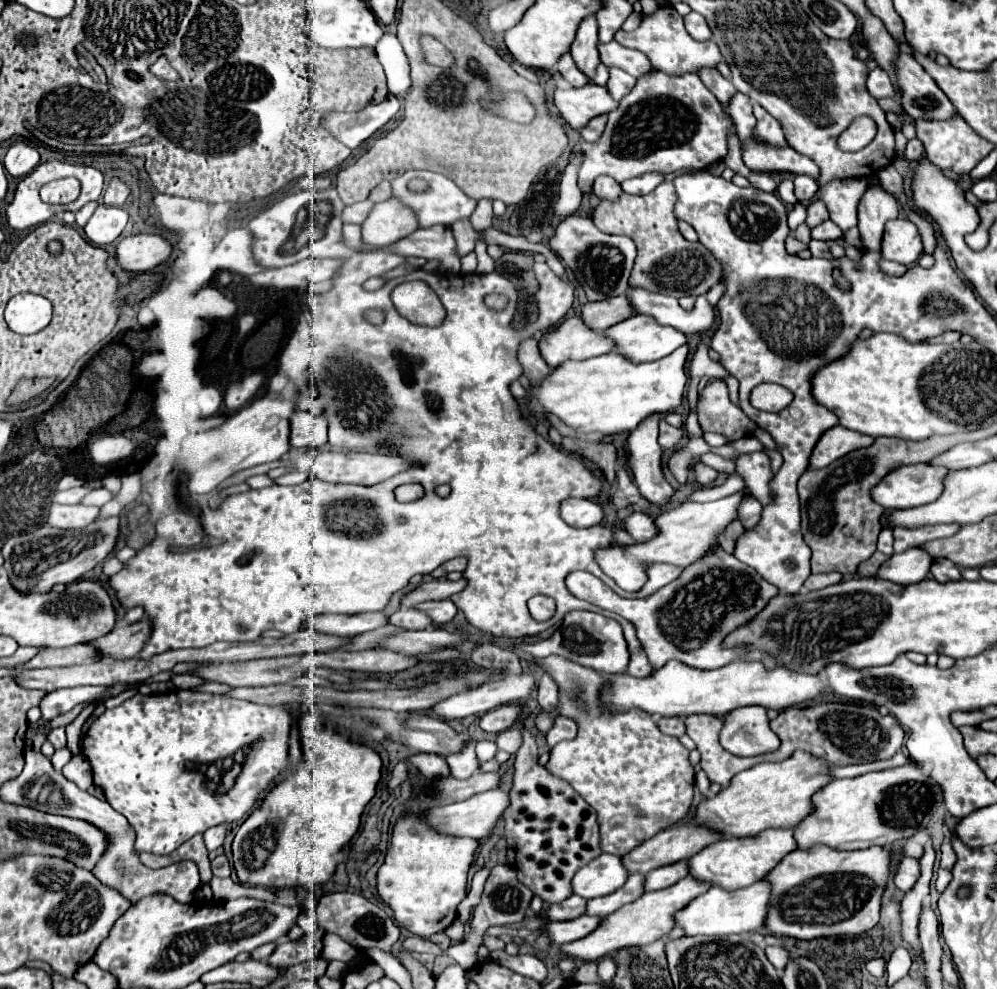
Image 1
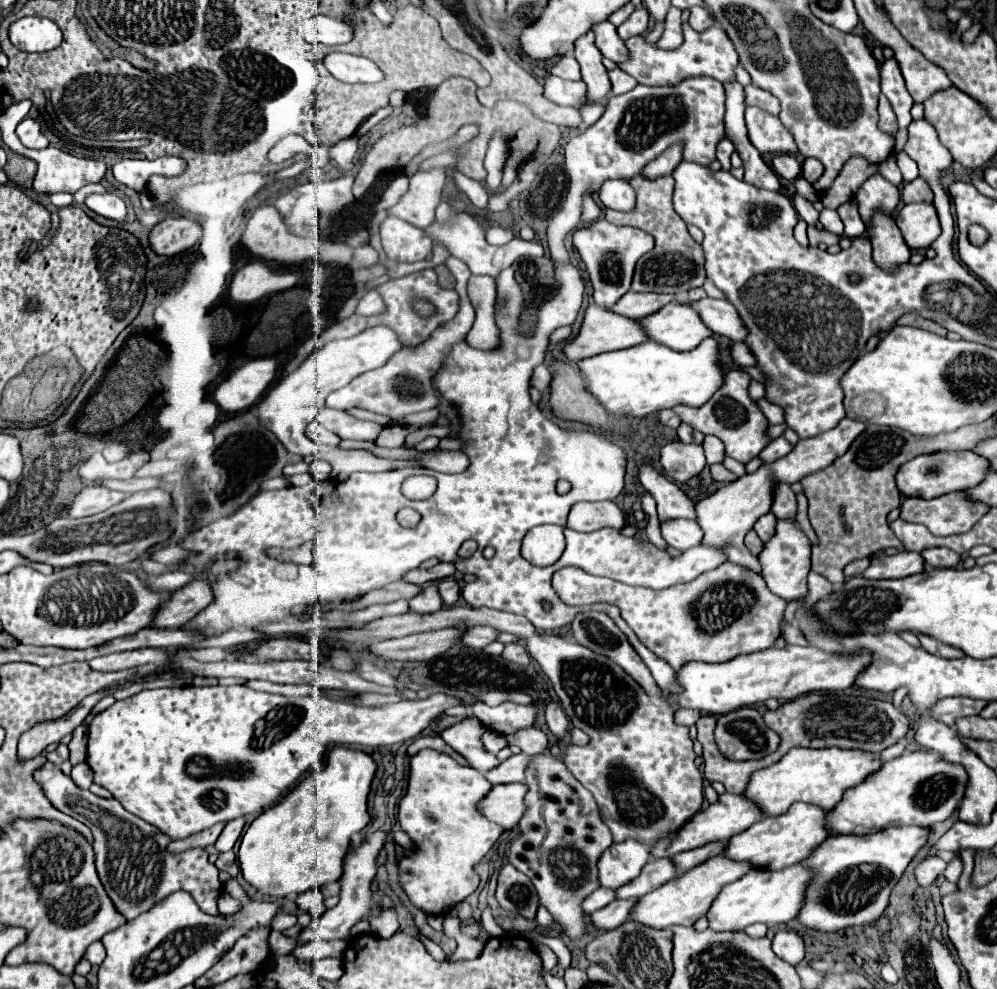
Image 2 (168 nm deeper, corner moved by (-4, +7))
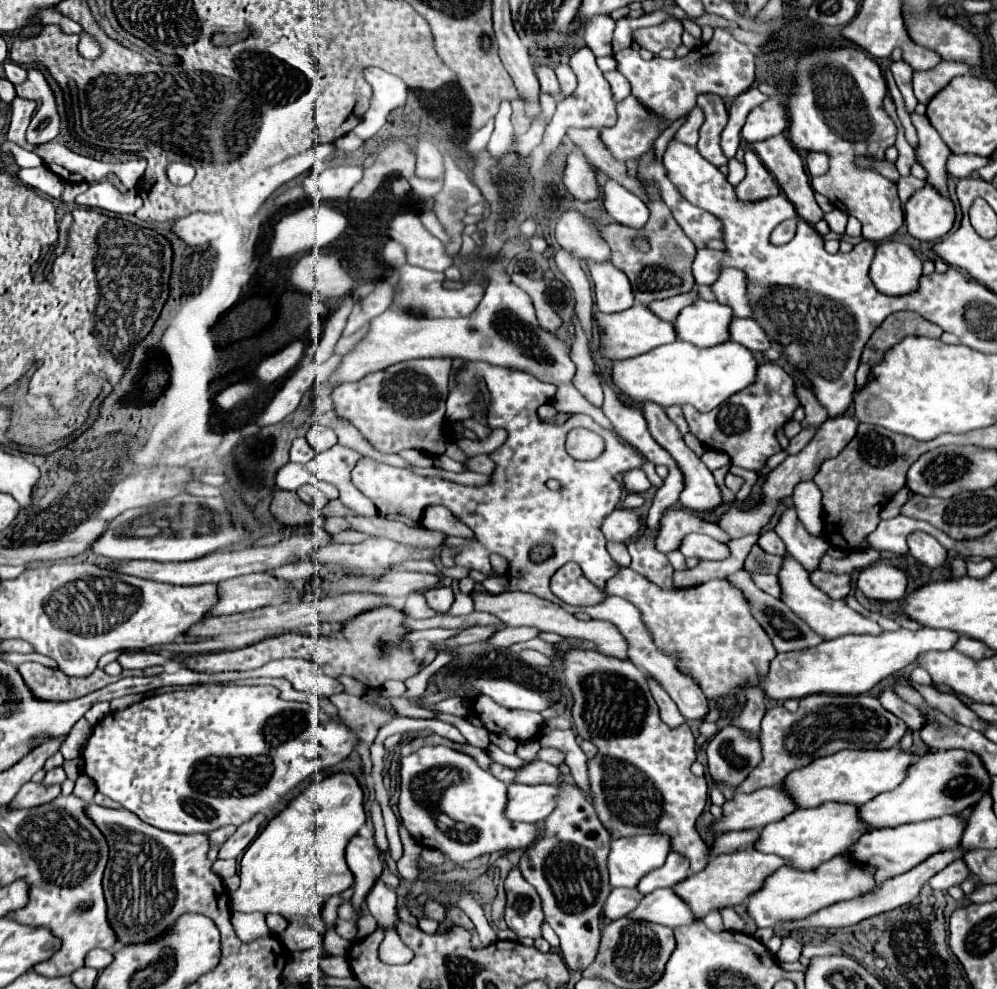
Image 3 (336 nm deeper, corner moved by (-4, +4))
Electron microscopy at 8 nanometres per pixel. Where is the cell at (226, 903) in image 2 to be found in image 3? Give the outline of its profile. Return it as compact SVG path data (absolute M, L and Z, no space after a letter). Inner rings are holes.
M233 911L231 923L233 923L235 933L241 941L253 941L257 937L271 935L271 931L265 923L265 915L261 915L261 913L237 913L237 911Z

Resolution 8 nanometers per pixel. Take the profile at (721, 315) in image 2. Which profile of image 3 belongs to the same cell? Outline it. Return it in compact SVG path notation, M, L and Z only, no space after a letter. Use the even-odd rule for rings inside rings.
M733 317L729 325L729 339L741 343L751 351L765 351L771 345L765 331L753 319Z

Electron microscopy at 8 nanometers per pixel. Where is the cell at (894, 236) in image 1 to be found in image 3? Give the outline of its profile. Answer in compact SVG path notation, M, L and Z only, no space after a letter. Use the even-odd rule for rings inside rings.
M925 185L905 203L905 223L909 235L919 241L939 241L953 227L953 219L953 201L941 197L929 185Z

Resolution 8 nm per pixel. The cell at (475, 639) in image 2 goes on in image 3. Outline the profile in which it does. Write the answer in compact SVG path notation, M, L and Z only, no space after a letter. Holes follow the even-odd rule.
M503 627L501 631L497 631L495 635L489 637L489 643L495 647L509 647L513 643L537 637L537 633L539 631L533 627Z

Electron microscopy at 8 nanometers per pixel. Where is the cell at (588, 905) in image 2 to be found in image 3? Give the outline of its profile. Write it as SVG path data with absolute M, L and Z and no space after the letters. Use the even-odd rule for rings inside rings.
M613 889L603 905L603 915L611 921L627 917L629 911L633 911L633 907L639 905L641 899L643 895L637 889Z

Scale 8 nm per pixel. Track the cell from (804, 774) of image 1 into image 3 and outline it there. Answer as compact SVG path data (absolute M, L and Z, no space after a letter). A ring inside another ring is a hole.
M899 747L873 749L873 751L845 749L815 759L807 767L791 771L779 787L785 789L789 797L793 797L793 803L797 803L797 807L817 807L817 803L827 803L827 801L861 805L879 793L895 789L903 781L909 763L911 763L909 753Z

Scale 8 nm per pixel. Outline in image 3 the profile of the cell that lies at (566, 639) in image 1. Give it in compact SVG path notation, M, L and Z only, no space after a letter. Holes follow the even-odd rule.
M649 679L649 689L651 689L651 695L653 695L659 711L661 711L661 719L669 727L679 727L681 723L685 723L685 717L677 711L677 705L673 703L673 699L661 689L661 685L655 679Z

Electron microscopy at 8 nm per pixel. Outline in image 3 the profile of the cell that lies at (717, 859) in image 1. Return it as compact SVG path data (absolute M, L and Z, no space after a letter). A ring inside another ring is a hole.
M823 803L815 809L795 809L781 821L763 827L759 839L755 841L755 851L779 855L789 867L809 871L831 857L845 853L847 847L855 843L865 831L869 831L869 827L859 819L857 807L843 803Z

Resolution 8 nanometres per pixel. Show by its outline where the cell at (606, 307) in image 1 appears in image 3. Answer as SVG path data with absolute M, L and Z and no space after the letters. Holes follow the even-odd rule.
M693 289L693 291L685 293L685 295L669 297L669 299L663 299L663 301L651 301L651 303L647 305L647 309L649 309L653 315L657 315L659 319L663 319L663 321L673 321L683 307L695 303L697 299L699 299L699 297L697 297L697 291Z

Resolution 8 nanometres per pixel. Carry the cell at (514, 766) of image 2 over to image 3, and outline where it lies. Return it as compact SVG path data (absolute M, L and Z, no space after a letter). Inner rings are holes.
M531 761L525 767L517 769L515 775L517 783L525 783L525 785L539 785L539 783L557 783L559 781L559 769L551 763L545 761Z

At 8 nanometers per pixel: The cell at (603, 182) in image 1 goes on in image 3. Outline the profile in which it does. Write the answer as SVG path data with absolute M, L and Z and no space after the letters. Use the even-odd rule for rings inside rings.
M613 179L603 187L603 205L613 221L635 229L643 227L649 219L649 209L645 207L645 203Z

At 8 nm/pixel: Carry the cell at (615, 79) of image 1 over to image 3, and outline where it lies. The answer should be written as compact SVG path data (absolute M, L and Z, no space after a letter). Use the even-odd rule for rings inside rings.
M619 71L605 73L605 79L607 79L609 85L611 85L611 91L613 91L613 99L615 99L615 101L621 101L621 99L625 99L627 95L631 95L631 83L629 83Z

